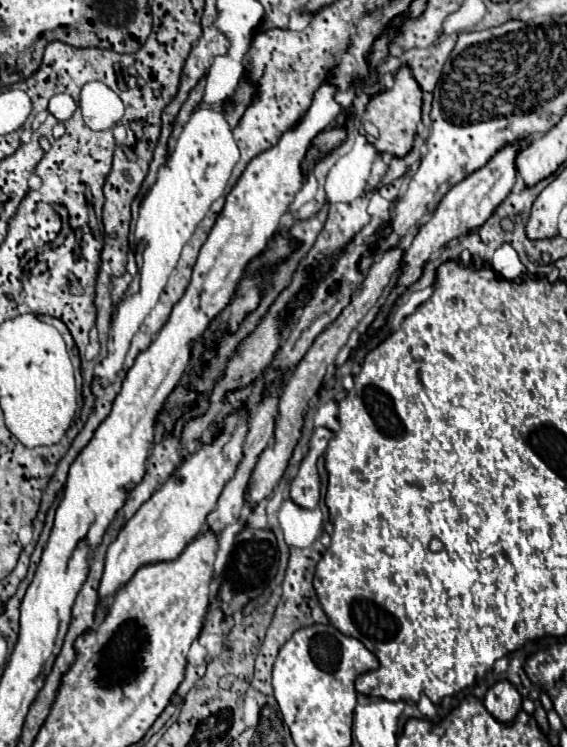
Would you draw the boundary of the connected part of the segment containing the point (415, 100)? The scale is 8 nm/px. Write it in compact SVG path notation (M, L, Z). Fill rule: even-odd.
M402 67L398 75L394 77L394 87L390 91L380 91L370 99L366 105L364 119L368 119L374 127L378 127L380 137L376 141L370 141L380 153L390 153L394 157L404 157L414 143L416 127L420 123L420 105L422 105L422 89L410 75L408 67Z

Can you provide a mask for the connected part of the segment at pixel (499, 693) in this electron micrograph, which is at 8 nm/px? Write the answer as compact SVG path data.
M500 681L488 689L484 697L484 707L500 723L512 723L520 711L522 697L508 681Z

